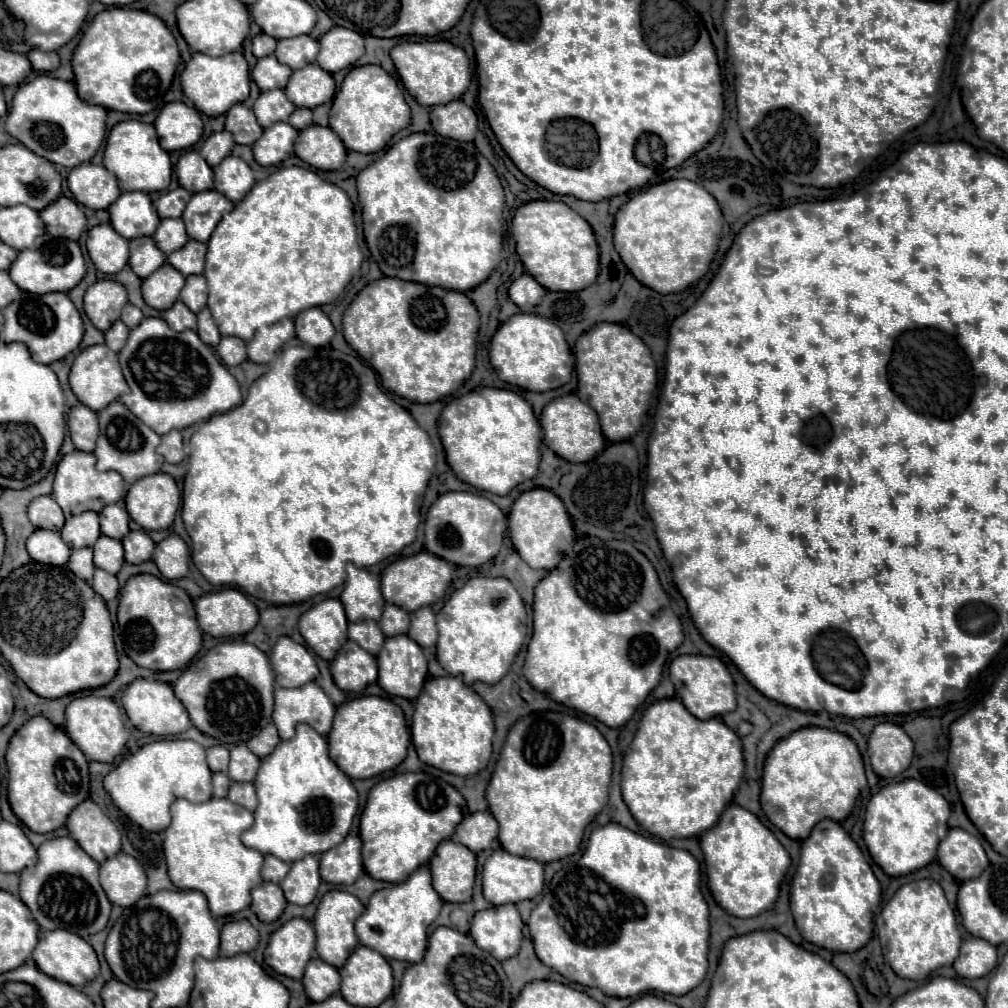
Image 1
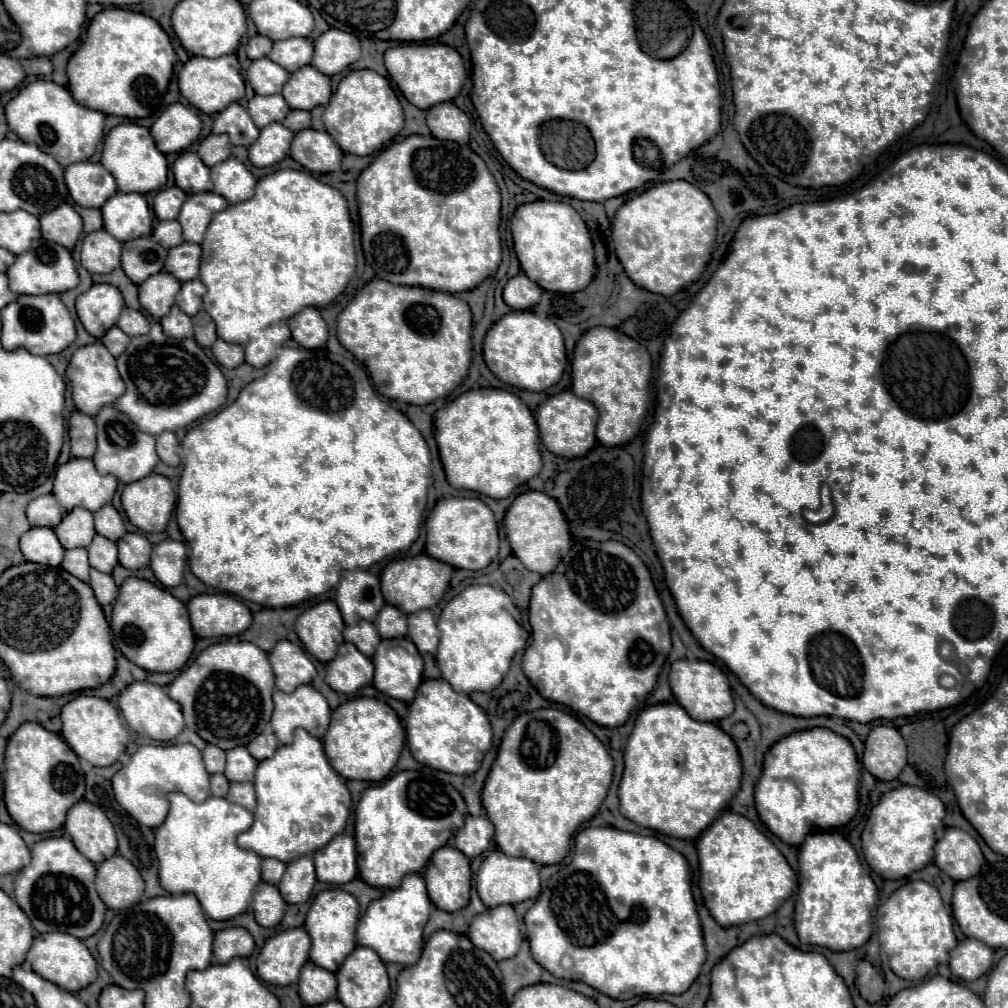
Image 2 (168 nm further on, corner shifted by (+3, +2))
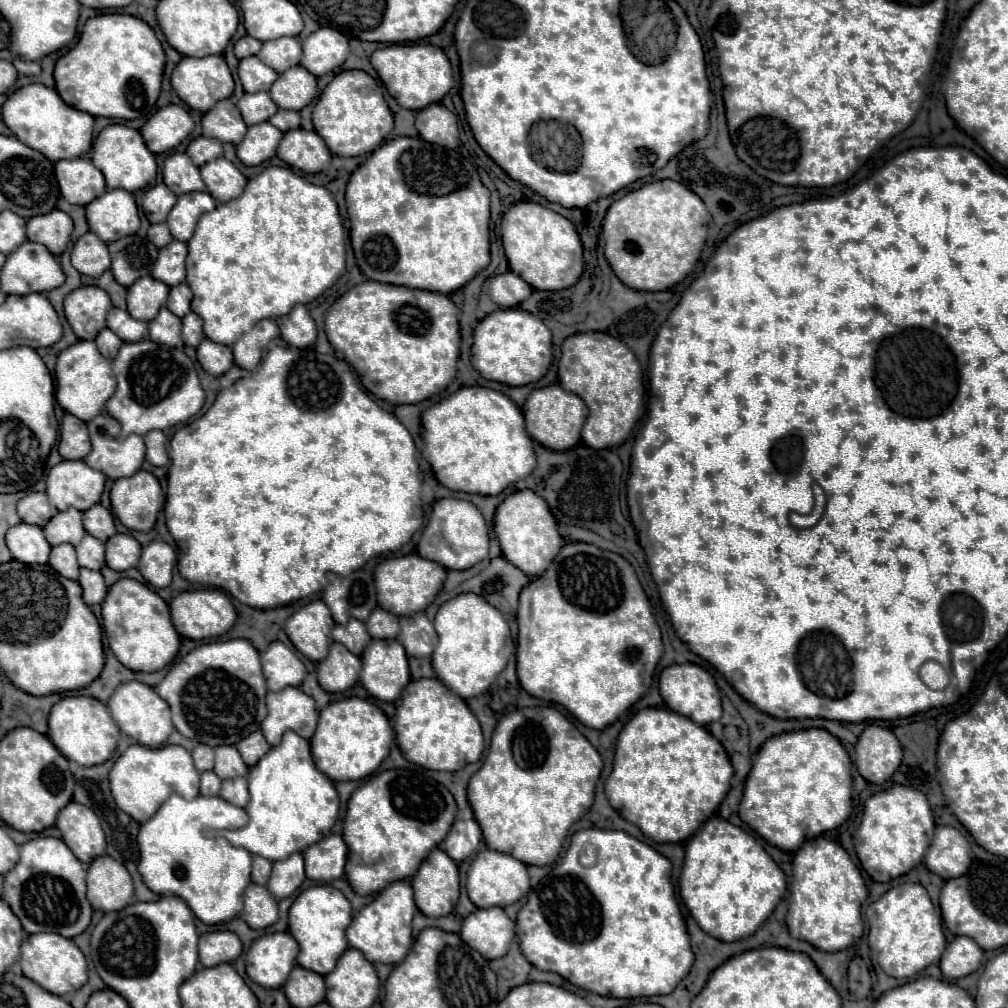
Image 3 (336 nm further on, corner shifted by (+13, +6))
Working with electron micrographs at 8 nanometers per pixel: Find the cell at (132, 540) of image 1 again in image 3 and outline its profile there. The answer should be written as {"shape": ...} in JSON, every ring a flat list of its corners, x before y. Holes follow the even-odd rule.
{"shape":[[115,534,113,538,109,538,109,542,105,546,107,546,105,560,107,560,109,568,123,572,123,570,137,566,139,554,141,554,141,544,131,534]]}

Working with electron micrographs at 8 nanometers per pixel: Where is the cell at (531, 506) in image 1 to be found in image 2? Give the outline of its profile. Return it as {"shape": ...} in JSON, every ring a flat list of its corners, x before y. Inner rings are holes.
{"shape":[[529,490,517,496,509,506,503,522,505,522,505,530,511,542,513,554,523,562,527,570,537,572,541,576,551,574,571,548,571,534,569,534,567,520,563,518,559,504,545,492]]}

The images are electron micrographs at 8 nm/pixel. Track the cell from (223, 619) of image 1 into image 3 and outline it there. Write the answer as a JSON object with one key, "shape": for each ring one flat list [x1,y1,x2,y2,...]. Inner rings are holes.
{"shape":[[221,590,181,592,181,594,177,594,177,596,169,602,169,610,171,610,171,618,173,618,175,630,177,630,183,638,191,638,191,640,217,638,217,636,229,632,229,628,231,628,231,626,235,624,235,620,237,620,237,612,235,612,231,600,229,600,227,594,221,592]]}

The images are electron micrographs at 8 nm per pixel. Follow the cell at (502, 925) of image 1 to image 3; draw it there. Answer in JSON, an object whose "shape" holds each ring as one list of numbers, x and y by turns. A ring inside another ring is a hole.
{"shape":[[499,906,475,910,465,918,461,928,461,940,477,950,485,960,503,958,513,938,515,922,509,920]]}

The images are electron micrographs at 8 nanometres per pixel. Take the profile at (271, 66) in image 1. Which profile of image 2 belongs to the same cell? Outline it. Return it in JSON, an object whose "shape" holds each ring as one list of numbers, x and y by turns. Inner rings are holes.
{"shape":[[269,58,253,60,247,70,247,80,257,94,277,94,283,90,289,72,283,70,279,64,271,62]]}

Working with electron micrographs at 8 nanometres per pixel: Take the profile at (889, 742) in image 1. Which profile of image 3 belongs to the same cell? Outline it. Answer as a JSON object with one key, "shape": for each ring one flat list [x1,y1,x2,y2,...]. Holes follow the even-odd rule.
{"shape":[[867,726,855,746,857,770,871,784,885,784,903,760,895,734,881,726]]}

